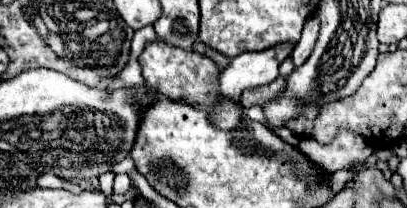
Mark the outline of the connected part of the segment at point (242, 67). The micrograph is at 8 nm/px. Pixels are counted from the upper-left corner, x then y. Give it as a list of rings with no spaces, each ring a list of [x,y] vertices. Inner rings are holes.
[[[279,44],[279,48],[267,48],[261,52],[243,52],[221,70],[219,86],[221,98],[239,100],[245,88],[255,88],[273,82],[279,76],[279,66],[293,52],[295,44]]]

